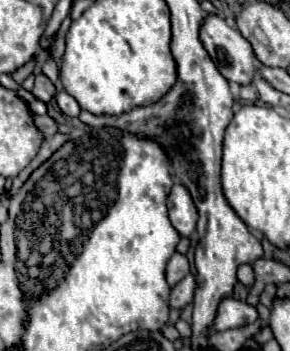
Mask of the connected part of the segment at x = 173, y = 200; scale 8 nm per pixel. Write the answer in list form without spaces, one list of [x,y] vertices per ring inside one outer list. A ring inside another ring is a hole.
[[[175,179],[173,191],[169,195],[169,219],[173,227],[181,237],[189,237],[197,227],[197,217],[197,207],[193,205],[189,191],[185,189],[185,185],[181,185],[179,179]]]

